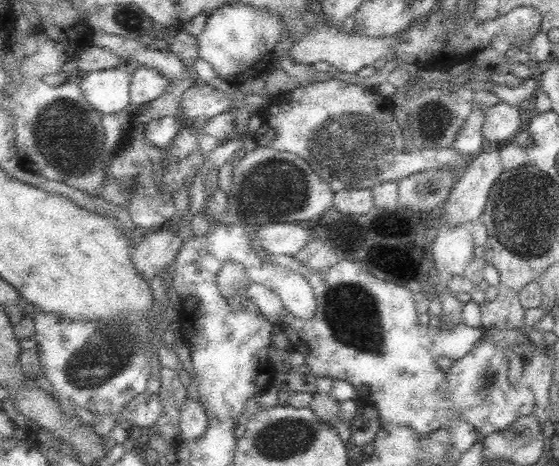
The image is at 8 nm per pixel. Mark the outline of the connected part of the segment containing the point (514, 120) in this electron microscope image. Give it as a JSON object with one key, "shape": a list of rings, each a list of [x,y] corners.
{"shape":[[[505,101],[486,107],[484,111],[484,123],[482,124],[482,135],[488,142],[503,142],[513,139],[520,131],[521,114],[519,107],[509,105]]]}

